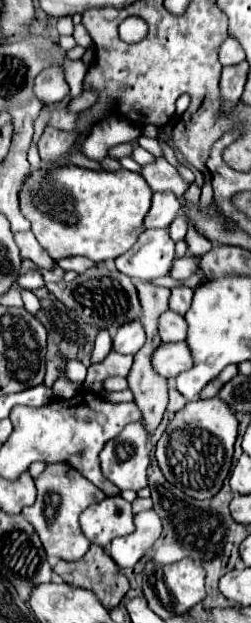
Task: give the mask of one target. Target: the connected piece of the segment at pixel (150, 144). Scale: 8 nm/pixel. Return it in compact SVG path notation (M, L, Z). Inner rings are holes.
M140 136L138 140L136 140L142 148L146 148L150 154L154 154L154 156L162 156L162 150L160 150L160 146L158 146L158 140L154 140L154 138L148 138L148 136Z

